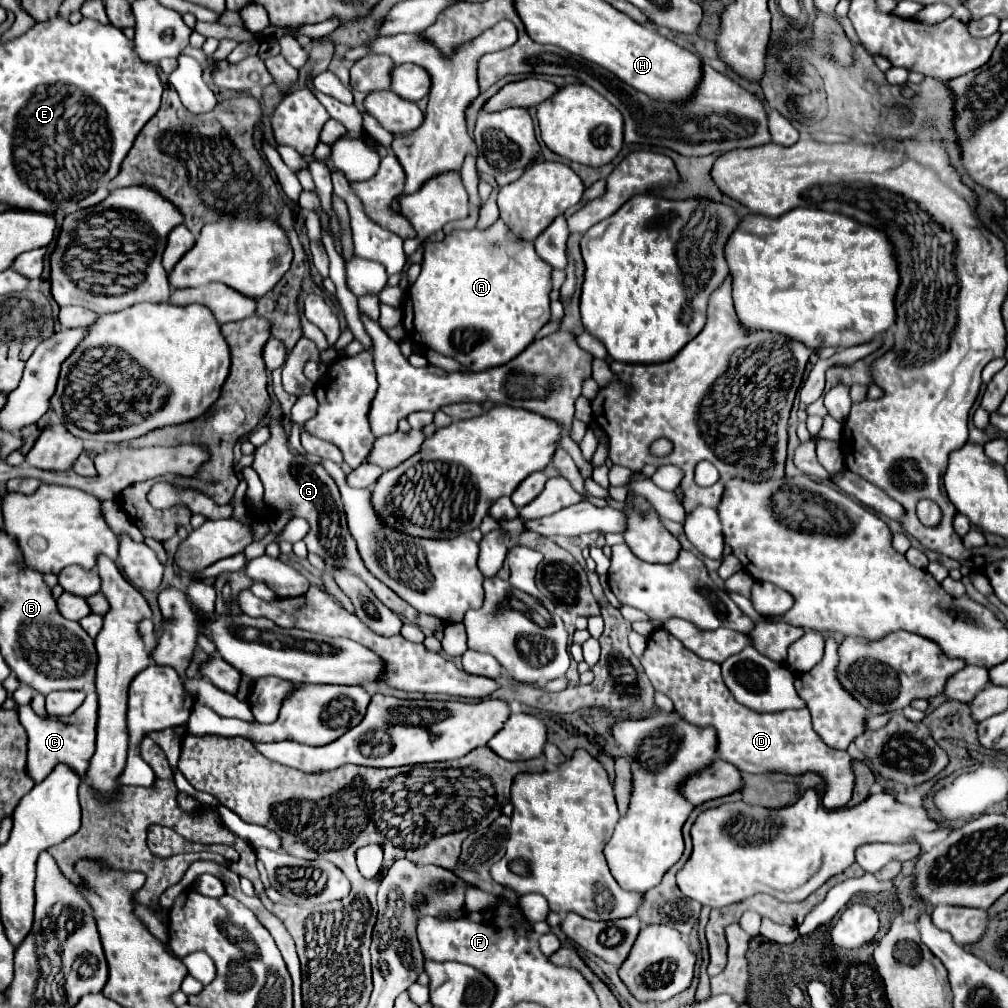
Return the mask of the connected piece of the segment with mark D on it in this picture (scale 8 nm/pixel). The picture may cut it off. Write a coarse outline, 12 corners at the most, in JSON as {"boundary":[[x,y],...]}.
{"boundary":[[663,626],[641,664],[681,718],[717,730],[717,758],[751,774],[817,772],[849,802],[851,756],[807,708],[759,714],[719,664]]}

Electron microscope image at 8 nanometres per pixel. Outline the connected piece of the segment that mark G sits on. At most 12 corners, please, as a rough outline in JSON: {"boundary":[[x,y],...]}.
{"boundary":[[279,422],[257,448],[263,510],[309,522],[307,550],[353,570],[401,618],[443,630],[373,578],[323,466],[293,456]]}

